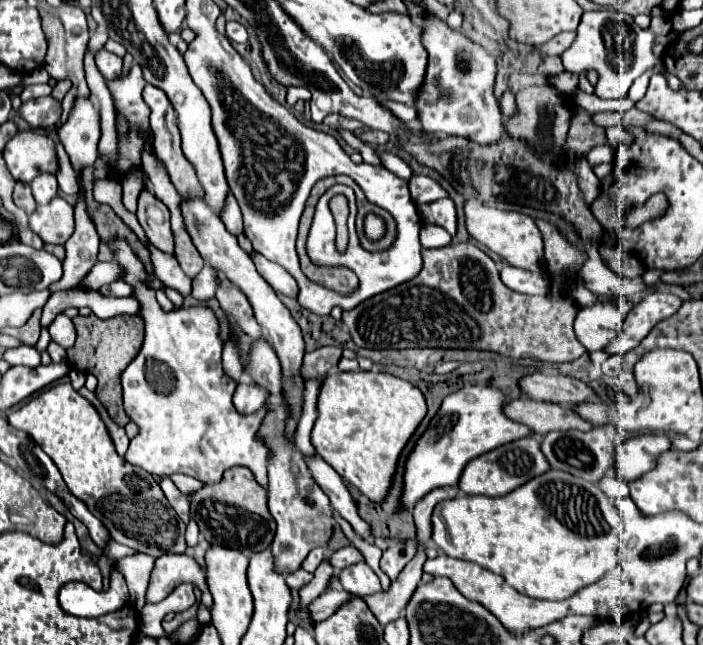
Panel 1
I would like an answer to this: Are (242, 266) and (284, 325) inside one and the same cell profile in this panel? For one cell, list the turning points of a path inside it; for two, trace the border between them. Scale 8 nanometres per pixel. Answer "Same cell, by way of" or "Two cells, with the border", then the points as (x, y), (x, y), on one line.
Same cell, by way of (262, 297)

